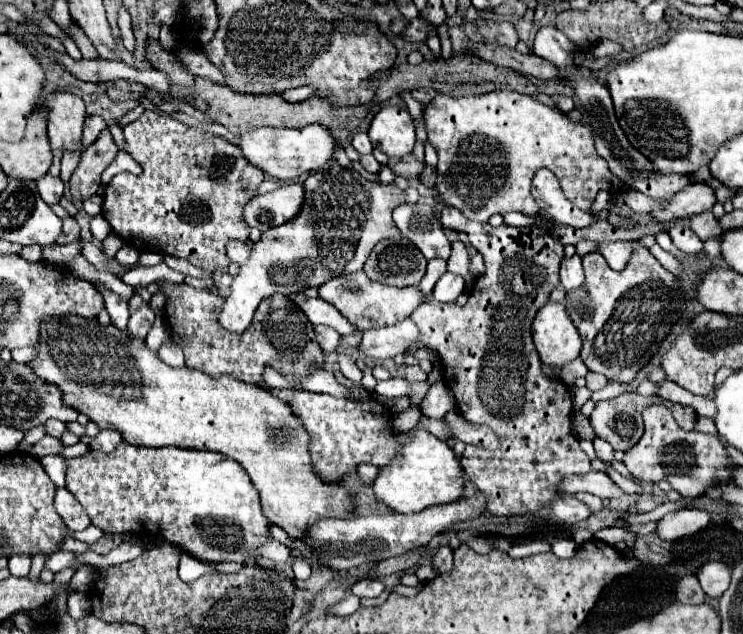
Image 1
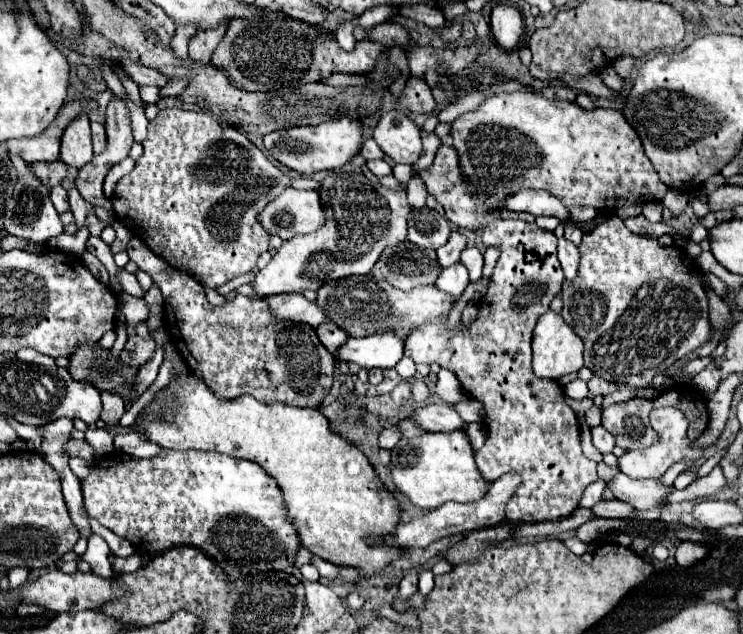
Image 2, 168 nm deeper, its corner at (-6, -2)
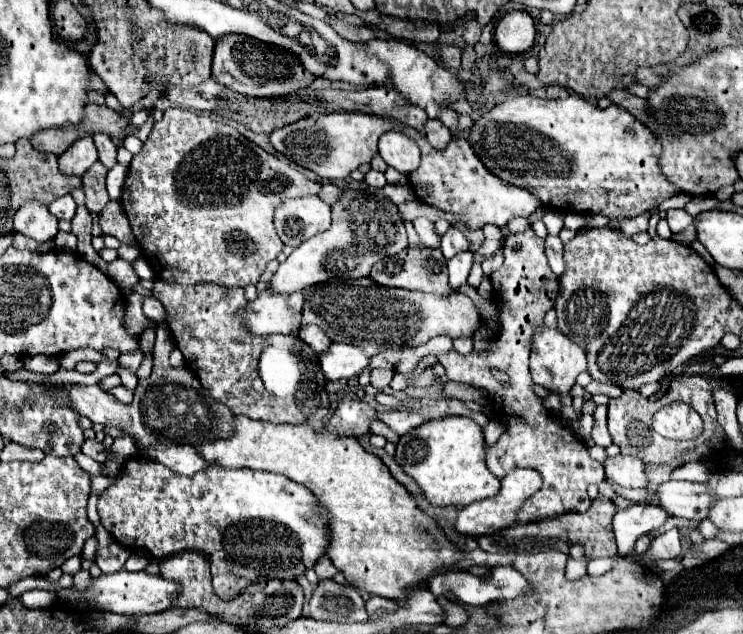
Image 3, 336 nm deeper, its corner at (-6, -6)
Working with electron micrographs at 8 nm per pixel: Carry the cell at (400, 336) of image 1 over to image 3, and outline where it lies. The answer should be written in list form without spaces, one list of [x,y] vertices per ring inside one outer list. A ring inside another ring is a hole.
[[[332,344],[324,354],[318,354],[326,380],[358,376],[370,362],[360,346],[354,344]]]

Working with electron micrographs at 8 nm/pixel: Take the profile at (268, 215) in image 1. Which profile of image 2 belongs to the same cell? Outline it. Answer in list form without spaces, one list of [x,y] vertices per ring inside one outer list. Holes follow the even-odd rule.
[[[288,188],[262,210],[260,222],[270,234],[290,240],[296,234],[318,230],[326,222],[326,216],[316,190]]]

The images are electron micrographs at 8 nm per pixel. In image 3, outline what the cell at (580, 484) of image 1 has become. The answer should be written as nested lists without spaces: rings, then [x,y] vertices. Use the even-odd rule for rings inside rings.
[[[668,480],[658,486],[656,502],[670,516],[688,518],[688,520],[704,520],[708,516],[708,506],[712,506],[714,502],[712,494],[708,494],[704,486],[706,484]]]

